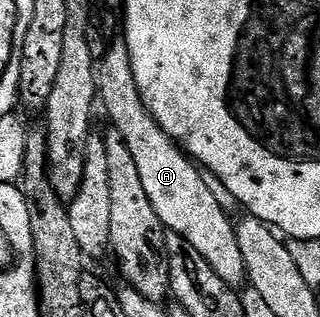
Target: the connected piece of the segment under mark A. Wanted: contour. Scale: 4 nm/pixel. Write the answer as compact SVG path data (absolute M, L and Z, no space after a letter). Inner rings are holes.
M124 38L117 40L105 51L105 56L98 58L93 73L99 92L99 103L105 106L109 114L112 130L123 137L123 145L131 153L143 180L143 190L165 226L166 231L174 231L183 237L215 269L215 273L237 289L246 282L247 276L243 265L243 255L239 253L237 231L231 216L219 207L214 195L207 189L199 177L198 166L188 155L174 143L167 133L151 117L151 113L143 105L143 97L139 97L139 85L135 85L135 73L131 73L131 61L127 53ZM240 283L242 283L240 285Z

